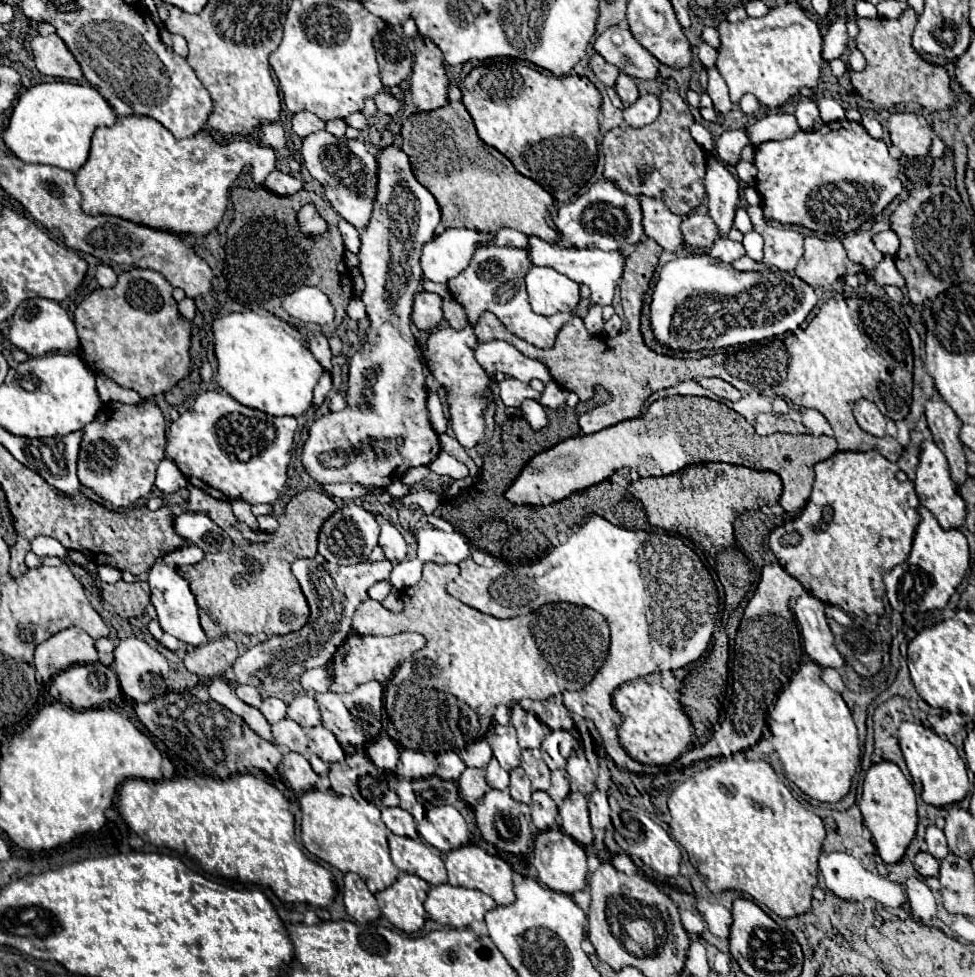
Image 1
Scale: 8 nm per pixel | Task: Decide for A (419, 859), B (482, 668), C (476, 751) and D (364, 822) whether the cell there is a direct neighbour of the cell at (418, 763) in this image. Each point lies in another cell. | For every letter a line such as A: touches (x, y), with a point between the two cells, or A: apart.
A: apart
B: touches (418, 750)
C: apart
D: apart

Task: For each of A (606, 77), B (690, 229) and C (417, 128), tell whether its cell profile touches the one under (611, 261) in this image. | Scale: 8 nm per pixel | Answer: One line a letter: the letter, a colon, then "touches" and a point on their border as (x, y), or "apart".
A: apart
B: apart
C: touches (543, 239)

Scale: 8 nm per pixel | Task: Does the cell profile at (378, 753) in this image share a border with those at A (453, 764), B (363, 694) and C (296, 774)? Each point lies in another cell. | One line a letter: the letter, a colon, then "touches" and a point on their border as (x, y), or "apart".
A: apart
B: touches (371, 741)
C: apart

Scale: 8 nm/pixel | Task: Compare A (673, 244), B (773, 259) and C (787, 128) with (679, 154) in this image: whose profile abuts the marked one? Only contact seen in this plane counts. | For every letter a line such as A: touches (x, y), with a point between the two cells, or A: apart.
A: touches (662, 201)
B: apart
C: apart

